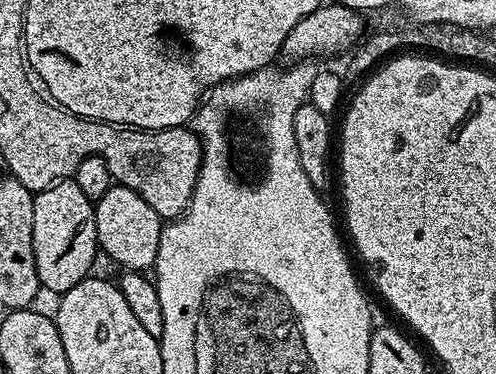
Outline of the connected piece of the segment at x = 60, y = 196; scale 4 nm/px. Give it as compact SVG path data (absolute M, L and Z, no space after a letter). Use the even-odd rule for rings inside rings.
M74 178L60 179L38 192L33 201L33 257L37 277L44 292L62 293L92 274L91 266L99 251L95 203L81 193Z

